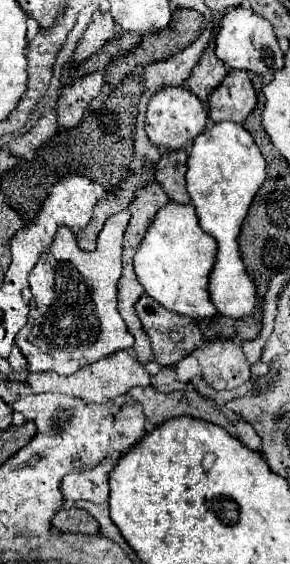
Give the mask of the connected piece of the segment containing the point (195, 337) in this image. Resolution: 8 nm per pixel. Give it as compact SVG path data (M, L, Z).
M143 294L139 298L139 302L135 304L135 310L137 310L137 316L139 316L141 324L143 324L145 334L151 340L153 360L159 362L161 366L175 366L181 358L189 356L191 350L195 350L197 346L203 344L203 336L201 336L201 332L199 332L199 328L197 328L197 324L195 324L193 318L169 312L167 308L163 308L161 304L157 304L151 296Z

